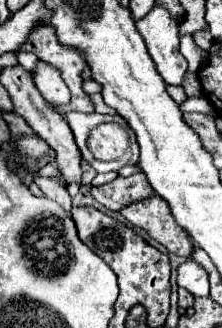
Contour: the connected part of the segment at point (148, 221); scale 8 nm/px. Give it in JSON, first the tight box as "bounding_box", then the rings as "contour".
{"bounding_box":[120,198,194,258],"contour":[[[148,198],[148,202],[138,202],[132,206],[126,206],[120,212],[132,226],[144,228],[150,238],[158,240],[162,246],[166,246],[170,252],[188,258],[194,250],[194,244],[184,228],[180,228],[170,212],[168,202],[164,198]]]}

